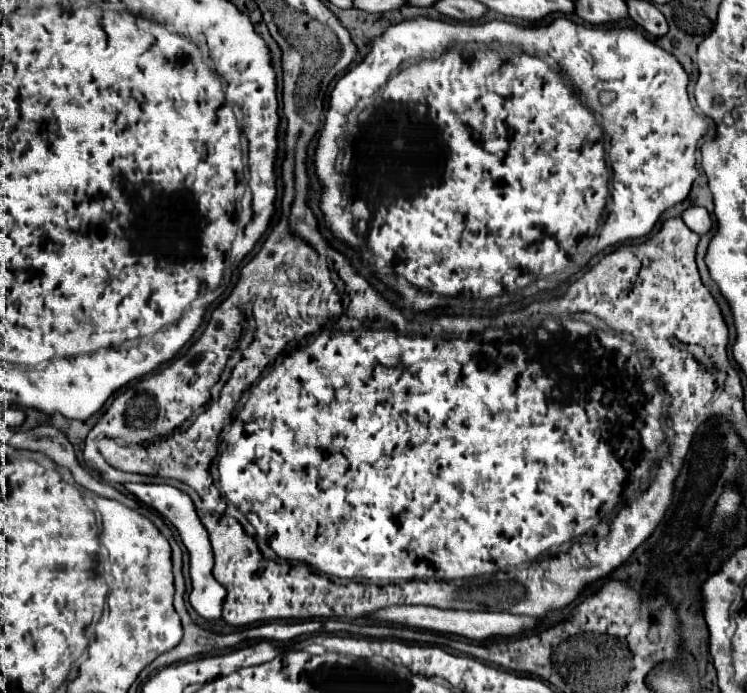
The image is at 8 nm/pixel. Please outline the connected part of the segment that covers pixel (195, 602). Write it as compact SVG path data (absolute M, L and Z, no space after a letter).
M127 483L125 485L129 493L133 493L139 501L143 501L145 505L157 509L169 523L173 523L173 527L179 531L179 537L183 541L183 545L189 551L189 575L191 575L191 595L189 595L189 603L191 607L205 619L219 619L221 617L221 603L225 599L225 587L221 587L217 583L217 579L213 577L211 569L213 569L213 549L207 537L207 529L203 527L203 523L199 521L199 515L195 511L195 505L191 501L191 497L173 487L173 485L155 485L155 483Z

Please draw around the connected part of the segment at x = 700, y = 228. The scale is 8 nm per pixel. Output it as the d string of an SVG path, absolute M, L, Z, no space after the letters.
M693 205L687 211L683 211L683 221L697 235L705 235L711 229L711 217L709 217L707 209L703 209L703 207L695 207Z

